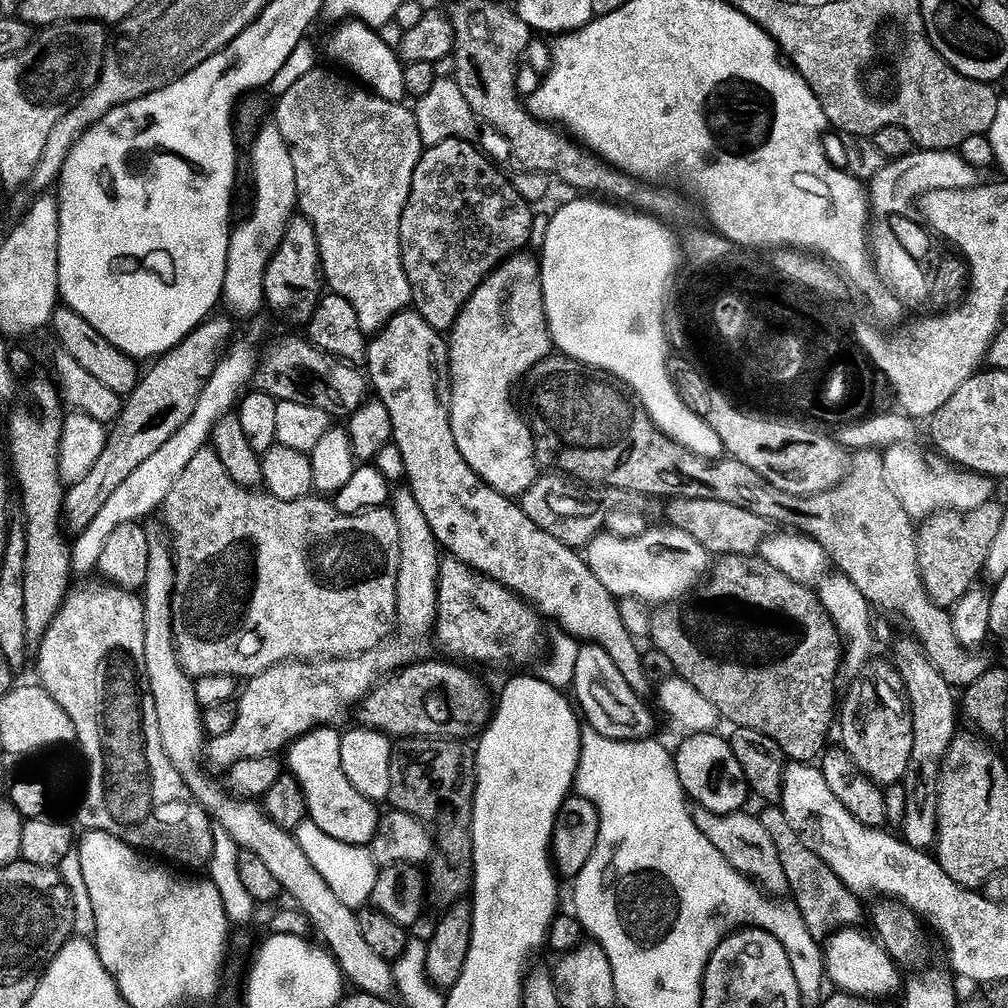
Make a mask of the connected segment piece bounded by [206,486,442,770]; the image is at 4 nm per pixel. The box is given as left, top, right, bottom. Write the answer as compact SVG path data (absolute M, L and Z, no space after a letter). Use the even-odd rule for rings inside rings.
M407 486L391 493L390 507L394 514L394 522L398 522L398 574L396 575L396 623L394 634L383 640L376 648L358 653L357 656L341 656L328 658L323 662L308 663L299 658L283 660L257 676L249 676L243 681L235 701L236 717L230 730L220 735L213 735L206 744L206 760L217 764L221 770L227 770L232 764L246 758L266 756L279 753L279 748L287 745L297 736L317 726L328 726L340 712L340 704L352 704L364 699L364 695L380 683L381 679L404 665L413 663L425 655L423 636L433 631L436 619L436 576L440 572L442 559L434 534L426 522L422 510L418 510L418 502L414 502L414 494Z

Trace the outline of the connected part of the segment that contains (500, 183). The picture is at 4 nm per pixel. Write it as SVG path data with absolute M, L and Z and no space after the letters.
M448 137L444 141L438 142L436 145L425 147L420 153L418 162L414 166L414 174L410 182L410 190L406 198L406 206L400 215L400 257L402 258L402 266L406 278L410 282L410 290L412 291L411 307L422 318L426 320L441 334L447 333L451 329L456 315L462 310L462 306L470 298L470 294L480 285L488 276L488 273L500 263L501 260L511 256L512 253L521 251L525 247L524 243L528 240L528 235L532 232L532 210L533 205L524 200L521 194L512 185L511 179L506 175L503 176L478 149L472 140L462 140L458 137Z

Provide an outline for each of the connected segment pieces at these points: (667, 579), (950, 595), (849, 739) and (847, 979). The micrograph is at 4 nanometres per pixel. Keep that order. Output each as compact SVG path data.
M661 522L657 528L648 526L644 532L636 537L620 537L607 530L601 530L588 541L582 555L588 561L590 570L598 577L598 582L606 586L612 595L619 598L624 595L636 595L639 599L647 601L649 605L660 606L665 602L676 602L684 596L696 583L705 579L710 568L710 554L686 530L673 528L667 522Z
M990 499L968 511L941 510L923 518L916 534L916 557L921 581L933 605L955 604L973 587L972 579L981 575L990 542L994 542L1006 510L998 500Z
M869 659L860 671L851 677L848 689L843 689L842 699L838 704L838 728L840 724L839 747L858 766L860 772L866 773L875 784L887 786L903 781L904 771L908 768L910 746L912 745L912 716L908 712L908 697L904 695L904 683L900 677L899 667L891 659Z
M856 926L837 928L823 941L823 971L829 981L832 979L836 983L833 985L839 991L848 992L851 996L861 998L884 996L896 988L896 982L898 983L896 966L888 957L888 951L884 949L884 945L876 939L875 935L867 931L866 933L859 932L860 930Z

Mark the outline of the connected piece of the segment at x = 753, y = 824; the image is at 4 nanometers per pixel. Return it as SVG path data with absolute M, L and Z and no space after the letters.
M699 806L691 809L692 821L710 842L730 862L734 870L738 870L746 877L757 881L763 891L769 894L787 893L788 883L786 874L782 874L782 862L778 862L778 850L774 850L774 842L770 842L770 834L762 827L759 815L739 810L728 813L714 813Z

